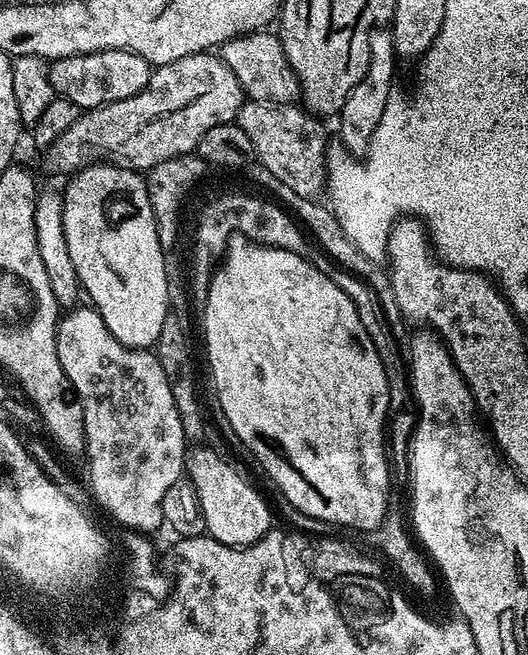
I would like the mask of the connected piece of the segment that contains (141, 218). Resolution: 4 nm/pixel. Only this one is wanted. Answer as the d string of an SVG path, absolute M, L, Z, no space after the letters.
M111 162L89 163L81 167L72 178L68 189L62 192L62 224L65 226L66 247L74 270L77 271L81 289L93 300L89 301L99 312L102 322L106 322L110 334L118 338L118 342L122 342L125 348L151 349L162 334L162 326L170 319L170 279L168 264L164 261L166 250L159 242L158 226L151 208L148 181L139 171L121 168L119 164Z

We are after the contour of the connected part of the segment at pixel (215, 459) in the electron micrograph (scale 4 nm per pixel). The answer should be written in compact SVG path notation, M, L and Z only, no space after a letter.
M196 446L193 448L196 448L187 453L186 456L186 476L187 479L192 481L192 485L194 486L194 490L198 490L198 502L202 502L202 514L206 518L206 532L207 535L213 536L218 542L222 542L223 544L228 544L232 548L242 548L245 544L253 544L256 540L261 540L264 535L266 535L267 532L273 527L274 521L272 521L272 516L274 518L274 512L273 509L270 507L268 509L268 504L266 501L263 500L262 497L259 496L258 493L256 493L256 488L252 484L247 484L246 481L243 480L242 477L239 476L238 473L235 472L234 469L231 468L230 465L227 464L226 461L223 460L222 457L219 456L218 453L215 452L212 448L200 448L204 446Z

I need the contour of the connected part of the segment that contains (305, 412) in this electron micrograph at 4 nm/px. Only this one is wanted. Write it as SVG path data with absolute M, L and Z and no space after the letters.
M236 238L236 241L228 248L228 253L222 256L218 267L211 273L208 281L208 291L203 297L204 300L204 344L208 347L208 368L212 371L212 384L216 387L216 400L220 403L220 408L224 411L224 416L228 419L228 424L232 427L232 432L252 451L252 456L258 463L264 467L264 472L270 479L276 483L274 486L276 492L281 492L310 518L320 519L327 526L333 524L341 524L344 528L357 528L360 532L375 533L380 525L384 523L385 516L390 507L388 501L388 491L392 488L393 477L390 475L390 456L386 451L386 421L390 416L388 403L390 402L390 390L386 382L386 370L382 366L382 358L378 358L378 350L374 350L374 342L370 342L370 334L366 334L365 328L362 326L362 321L358 319L358 310L354 310L354 302L350 302L350 298L346 298L346 294L342 294L342 290L338 290L338 286L333 282L331 275L326 271L323 272L320 268L315 268L310 261L307 260L307 255L291 252L286 249L270 248L266 245L252 243L248 239Z

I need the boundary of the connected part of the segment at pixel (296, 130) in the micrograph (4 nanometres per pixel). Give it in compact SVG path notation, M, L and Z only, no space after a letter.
M245 99L234 123L240 127L242 134L246 134L246 138L250 138L259 167L268 171L273 181L308 200L319 197L325 191L330 141L320 125L323 123L299 103L279 104Z

